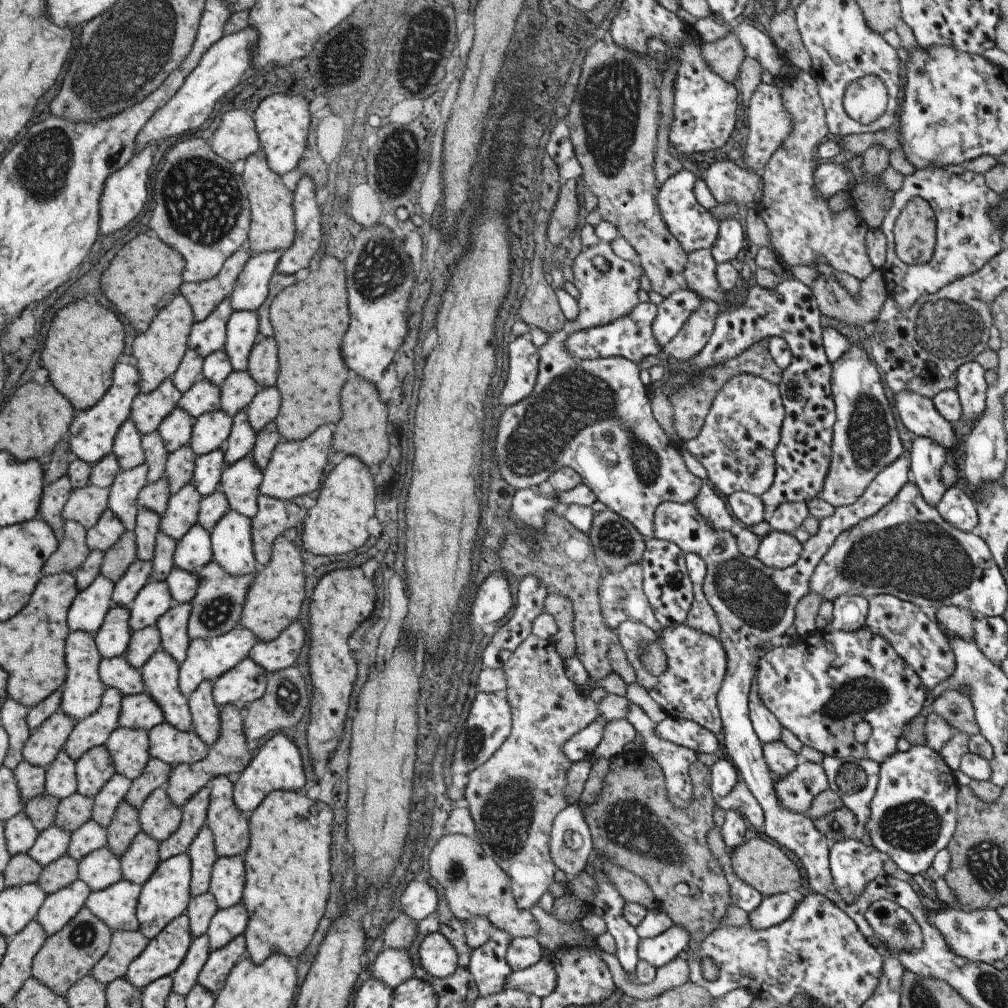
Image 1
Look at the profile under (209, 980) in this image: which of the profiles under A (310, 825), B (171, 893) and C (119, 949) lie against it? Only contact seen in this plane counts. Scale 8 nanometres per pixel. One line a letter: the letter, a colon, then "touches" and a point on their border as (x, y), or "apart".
A: touches (243, 944)
B: apart
C: apart

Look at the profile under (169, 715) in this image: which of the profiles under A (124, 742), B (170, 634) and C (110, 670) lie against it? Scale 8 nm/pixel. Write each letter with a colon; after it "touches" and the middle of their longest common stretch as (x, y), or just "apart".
A: apart
B: touches (169, 655)
C: touches (140, 680)

